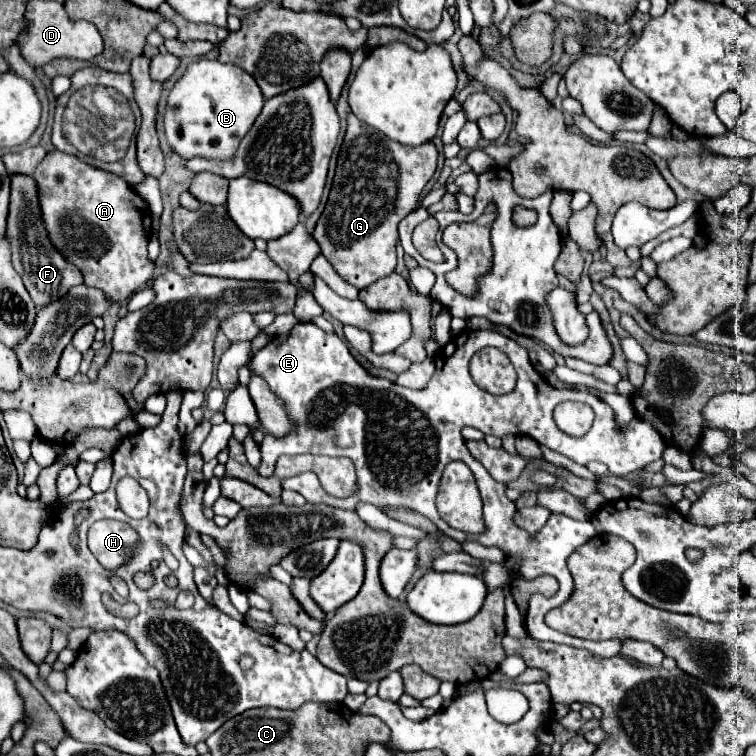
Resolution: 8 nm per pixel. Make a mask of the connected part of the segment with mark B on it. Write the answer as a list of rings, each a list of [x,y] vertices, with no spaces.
[[[197,60],[173,86],[165,108],[165,134],[171,148],[183,156],[205,156],[227,160],[235,154],[255,116],[263,108],[263,94],[247,72],[219,60]]]

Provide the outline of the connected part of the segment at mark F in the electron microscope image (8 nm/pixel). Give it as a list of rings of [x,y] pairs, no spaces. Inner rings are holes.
[[[23,174],[11,176],[11,206],[7,218],[7,234],[11,238],[13,268],[23,278],[23,284],[29,296],[33,298],[37,310],[45,308],[47,304],[53,304],[55,300],[61,300],[69,292],[69,288],[83,282],[81,272],[53,248],[53,244],[47,238],[47,232],[43,230],[37,184],[31,176],[23,176]]]

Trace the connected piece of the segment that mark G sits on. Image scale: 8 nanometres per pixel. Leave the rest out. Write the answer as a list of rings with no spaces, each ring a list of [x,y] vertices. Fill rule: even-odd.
[[[349,114],[329,200],[313,230],[315,242],[343,280],[363,290],[395,270],[397,224],[417,208],[419,196],[435,170],[437,148],[433,142],[405,146]]]

